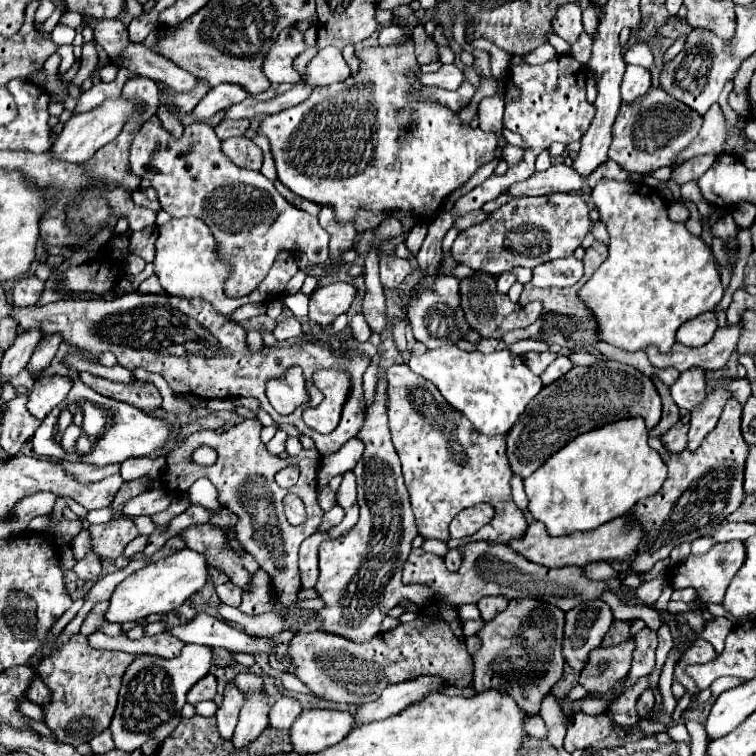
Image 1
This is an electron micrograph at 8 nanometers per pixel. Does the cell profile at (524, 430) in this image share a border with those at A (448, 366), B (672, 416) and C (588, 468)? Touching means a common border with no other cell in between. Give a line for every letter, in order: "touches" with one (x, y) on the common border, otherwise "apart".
A: touches (524, 409)
B: touches (660, 401)
C: touches (587, 432)

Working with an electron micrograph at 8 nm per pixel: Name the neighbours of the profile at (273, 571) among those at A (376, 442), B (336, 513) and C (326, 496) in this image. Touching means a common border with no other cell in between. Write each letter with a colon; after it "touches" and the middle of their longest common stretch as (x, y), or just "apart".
A: touches (319, 619)
B: touches (321, 521)
C: touches (317, 501)

